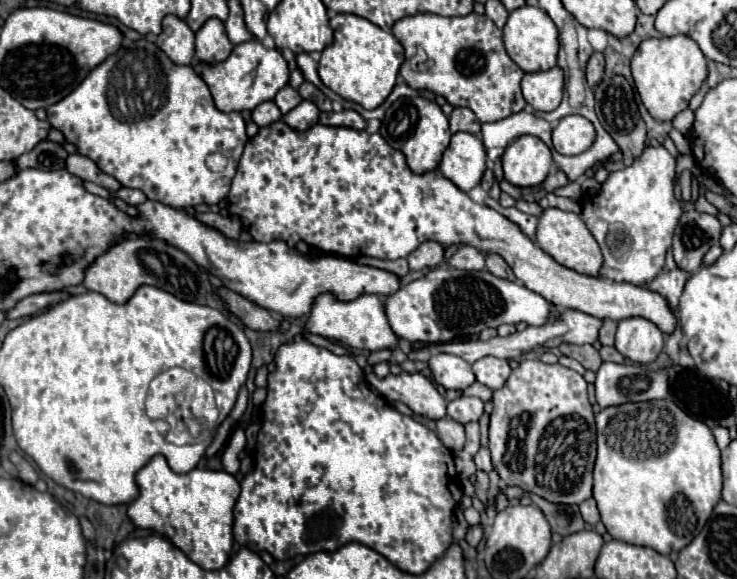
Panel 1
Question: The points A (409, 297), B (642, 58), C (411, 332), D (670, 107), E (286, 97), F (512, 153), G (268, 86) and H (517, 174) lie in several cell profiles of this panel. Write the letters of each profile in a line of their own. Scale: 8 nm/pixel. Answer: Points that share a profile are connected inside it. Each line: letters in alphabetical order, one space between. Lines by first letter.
A C
B D
E
F H
G

